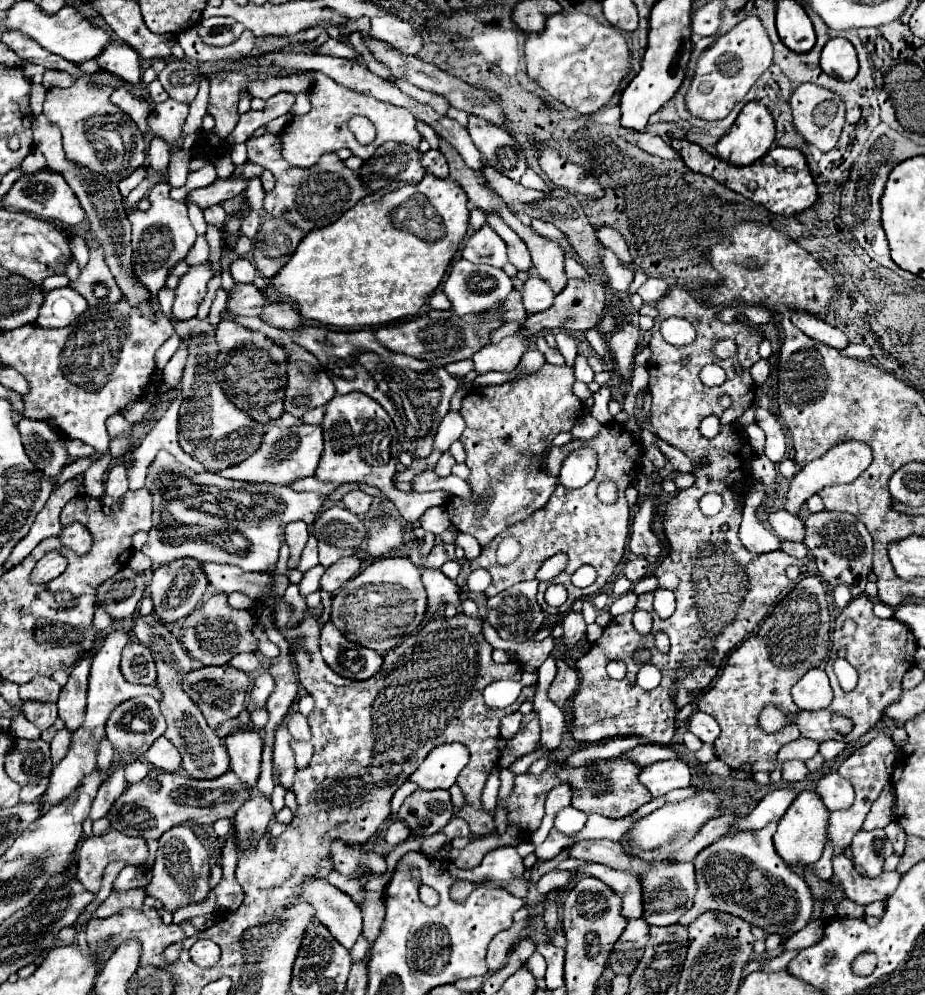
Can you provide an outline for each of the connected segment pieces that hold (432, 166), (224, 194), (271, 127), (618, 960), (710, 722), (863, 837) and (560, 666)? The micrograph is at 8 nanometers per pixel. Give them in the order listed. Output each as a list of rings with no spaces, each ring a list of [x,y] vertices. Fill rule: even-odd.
[[[429,149],[425,153],[421,153],[421,163],[423,167],[427,169],[427,173],[435,175],[435,177],[447,177],[449,175],[449,169],[447,169],[447,161],[443,157],[441,151],[435,151],[435,149]]]
[[[239,177],[239,179],[225,179],[225,181],[219,179],[219,181],[211,183],[211,185],[207,185],[207,187],[189,191],[185,203],[195,203],[201,209],[207,209],[211,205],[223,203],[223,201],[239,195],[241,189],[245,189],[245,179],[243,177]]]
[[[287,113],[287,115],[281,115],[281,117],[273,119],[273,121],[269,121],[269,123],[265,125],[265,133],[281,133],[281,131],[291,123],[291,119],[293,119],[293,115]]]
[[[643,919],[629,921],[609,955],[609,969],[615,975],[631,975],[643,957],[649,939],[649,925]]]
[[[697,711],[697,713],[693,713],[689,717],[689,731],[693,735],[697,735],[703,743],[711,743],[711,745],[719,737],[719,725],[717,725],[717,721],[711,715],[701,713],[701,711]]]
[[[883,829],[859,831],[851,843],[853,863],[865,871],[865,877],[879,877],[883,873],[883,861],[893,853],[893,845]]]
[[[557,659],[557,675],[547,689],[547,697],[563,709],[569,703],[569,699],[575,695],[577,685],[579,685],[577,669],[571,667],[567,661]]]

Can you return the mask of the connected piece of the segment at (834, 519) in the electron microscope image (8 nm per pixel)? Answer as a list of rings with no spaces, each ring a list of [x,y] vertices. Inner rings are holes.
[[[823,511],[811,513],[805,519],[805,545],[811,549],[817,569],[823,575],[823,581],[831,587],[847,585],[853,597],[859,597],[867,585],[867,573],[871,571],[871,557],[873,557],[873,541],[865,525],[849,513],[839,511]]]

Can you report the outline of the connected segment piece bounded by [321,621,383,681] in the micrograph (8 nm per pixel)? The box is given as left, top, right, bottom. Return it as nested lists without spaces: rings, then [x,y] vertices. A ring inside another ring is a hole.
[[[331,621],[321,629],[321,655],[335,673],[355,681],[375,675],[383,663],[381,655],[349,641]]]

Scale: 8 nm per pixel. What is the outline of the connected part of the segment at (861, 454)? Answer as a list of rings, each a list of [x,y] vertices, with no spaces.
[[[845,441],[835,445],[833,449],[829,449],[821,459],[815,459],[811,463],[807,463],[791,481],[789,493],[787,493],[787,503],[785,509],[793,515],[799,513],[801,505],[815,493],[819,493],[823,487],[831,487],[831,485],[839,485],[839,483],[851,483],[859,473],[863,473],[863,469],[867,469],[867,465],[871,465],[871,449],[865,443],[859,441]]]

